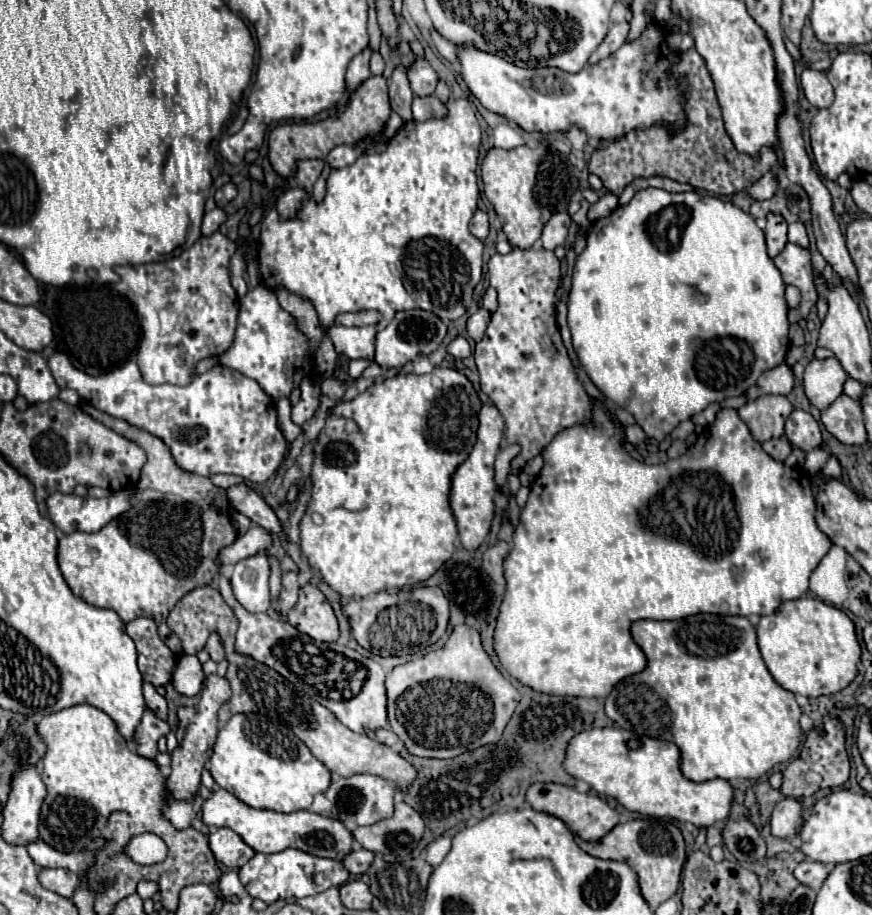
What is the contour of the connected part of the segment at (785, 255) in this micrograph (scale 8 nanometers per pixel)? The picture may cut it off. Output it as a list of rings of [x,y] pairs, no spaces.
[[[788,244],[782,254],[774,258],[774,264],[782,272],[782,278],[786,284],[794,284],[802,292],[802,302],[796,308],[788,310],[788,322],[798,324],[802,322],[808,312],[816,306],[818,292],[814,284],[814,266],[812,266],[812,254],[808,248]]]

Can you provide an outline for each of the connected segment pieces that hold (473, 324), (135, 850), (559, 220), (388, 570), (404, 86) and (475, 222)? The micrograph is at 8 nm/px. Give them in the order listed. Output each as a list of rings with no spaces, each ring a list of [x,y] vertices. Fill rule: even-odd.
[[[478,308],[476,314],[472,314],[468,318],[468,334],[474,342],[480,342],[484,338],[484,332],[490,324],[490,314],[484,310],[484,308]]]
[[[138,834],[124,846],[124,854],[132,862],[144,866],[162,862],[166,858],[166,852],[168,852],[166,844],[156,834]]]
[[[568,212],[554,214],[554,218],[550,218],[550,222],[544,226],[544,232],[542,232],[544,248],[554,250],[558,246],[564,246],[570,224],[572,224],[572,218],[570,218]]]
[[[436,368],[434,370],[436,376],[440,376],[440,380],[444,382],[442,388],[436,388],[432,384],[432,374],[424,374],[424,376],[394,376],[394,378],[386,378],[380,384],[372,384],[370,388],[366,388],[362,394],[358,394],[354,400],[350,402],[342,402],[338,404],[332,414],[326,418],[326,426],[322,428],[318,442],[314,446],[316,458],[312,464],[312,498],[308,502],[307,510],[300,524],[300,534],[302,534],[302,552],[306,554],[308,562],[312,568],[318,568],[324,582],[334,588],[342,598],[364,598],[382,590],[390,590],[390,588],[402,588],[406,584],[416,584],[416,582],[426,582],[436,570],[440,570],[454,552],[454,542],[458,538],[458,528],[456,528],[456,520],[454,514],[450,510],[450,488],[452,488],[452,476],[456,472],[456,468],[468,458],[470,450],[476,444],[476,436],[478,436],[478,412],[482,408],[482,402],[472,386],[472,382],[460,374],[458,370],[452,368]]]
[[[396,68],[392,78],[388,80],[388,88],[390,88],[390,102],[392,102],[392,110],[404,120],[410,122],[412,120],[412,90],[406,78],[406,70],[404,68]]]
[[[476,210],[474,218],[472,218],[472,222],[470,222],[470,232],[472,232],[476,238],[480,238],[480,240],[484,240],[484,238],[488,236],[488,214],[486,214],[486,212]]]

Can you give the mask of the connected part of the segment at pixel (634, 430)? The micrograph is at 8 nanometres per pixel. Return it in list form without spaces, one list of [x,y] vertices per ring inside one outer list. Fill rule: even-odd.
[[[624,426],[622,434],[624,434],[624,440],[630,442],[630,444],[636,444],[636,442],[640,442],[644,438],[644,432],[638,426]]]

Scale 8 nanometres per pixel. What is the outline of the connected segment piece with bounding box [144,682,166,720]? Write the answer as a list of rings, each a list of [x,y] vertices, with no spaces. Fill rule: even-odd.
[[[144,682],[144,698],[146,698],[146,706],[166,720],[166,700],[156,692],[156,688],[150,686],[150,682]]]

